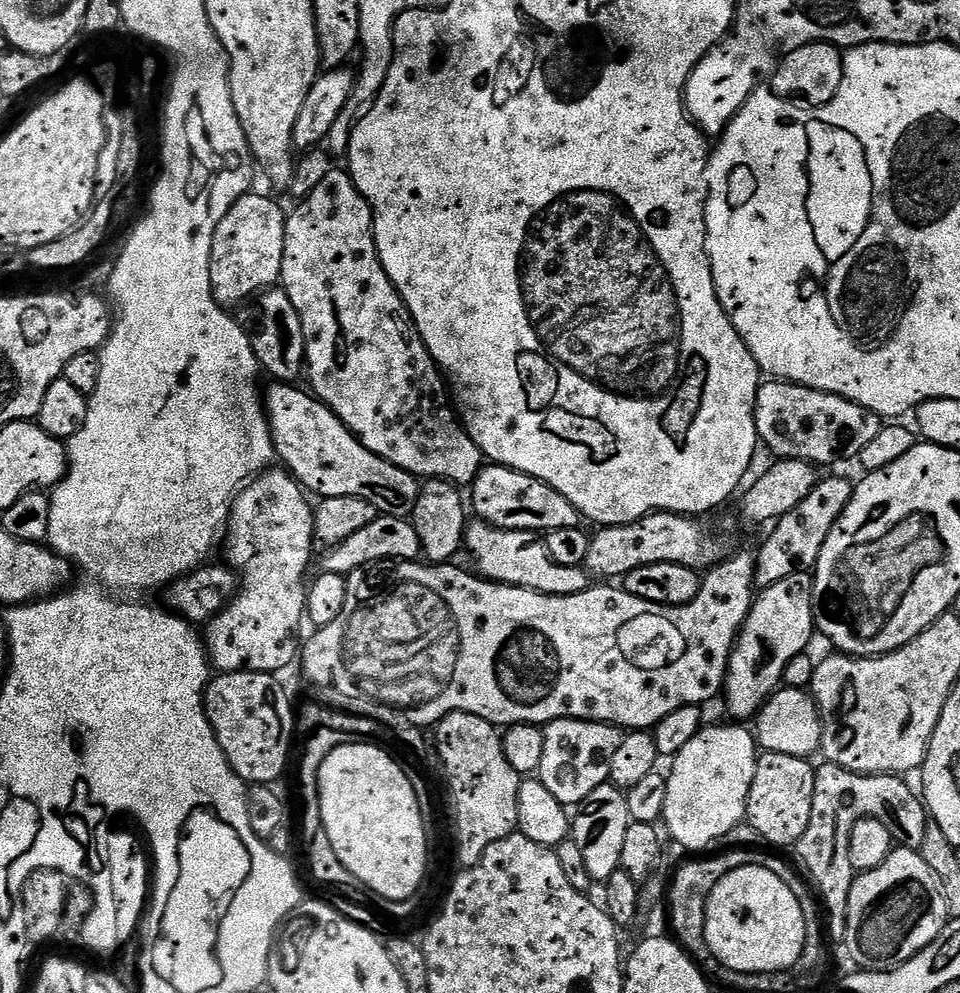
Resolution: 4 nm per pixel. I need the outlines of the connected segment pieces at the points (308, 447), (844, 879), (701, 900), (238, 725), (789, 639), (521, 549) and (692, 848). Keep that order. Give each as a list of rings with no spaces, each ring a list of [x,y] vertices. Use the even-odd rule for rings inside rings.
[[[272,382],[263,393],[264,410],[268,413],[268,425],[272,431],[272,441],[276,447],[276,455],[281,464],[309,493],[317,497],[326,496],[357,496],[370,506],[374,506],[377,513],[385,516],[411,517],[416,499],[420,493],[421,481],[406,470],[394,466],[389,460],[384,460],[374,454],[363,442],[357,438],[342,421],[330,411],[325,404],[320,403],[315,396],[304,392],[292,382]]]
[[[824,762],[821,765],[816,768],[814,778],[814,806],[810,810],[810,826],[806,826],[806,834],[802,834],[798,851],[800,851],[801,862],[808,867],[807,875],[811,883],[822,897],[822,904],[827,912],[827,931],[831,939],[833,936],[837,942],[840,942],[846,934],[848,899],[854,876],[848,870],[828,872],[828,856],[843,857],[847,853],[850,830],[854,830],[854,826],[862,818],[874,818],[885,824],[890,830],[893,841],[899,847],[920,850],[923,839],[926,838],[930,817],[927,808],[924,807],[923,799],[917,793],[915,796],[911,786],[904,781],[907,779],[899,775],[867,776],[861,772],[839,768],[837,764]]]
[[[724,852],[721,856],[708,856],[712,854],[704,854],[699,858],[688,858],[688,861],[677,870],[672,876],[672,885],[669,883],[666,888],[666,901],[668,900],[668,920],[672,923],[671,935],[675,937],[681,948],[704,969],[708,964],[708,960],[716,960],[714,954],[710,950],[710,946],[706,942],[704,935],[706,934],[706,902],[710,898],[710,890],[714,890],[714,886],[718,886],[718,882],[722,882],[722,878],[726,878],[726,874],[730,874],[730,870],[738,870],[742,866],[762,866],[763,868],[772,868],[772,856],[768,852]]]
[[[225,672],[209,679],[208,689],[204,691],[204,709],[210,726],[218,738],[218,746],[226,754],[230,766],[239,774],[245,785],[275,785],[276,779],[288,764],[288,751],[292,748],[292,731],[296,720],[292,717],[292,704],[284,693],[275,675],[266,672]]]
[[[808,572],[790,574],[782,582],[763,589],[753,599],[748,617],[740,627],[728,677],[724,679],[723,695],[728,696],[728,708],[736,716],[755,717],[772,693],[781,687],[790,658],[801,655],[814,636],[812,618],[812,576]]]
[[[476,518],[467,525],[464,533],[464,548],[466,556],[472,559],[471,567],[483,579],[493,584],[509,584],[515,588],[529,588],[535,592],[540,592],[543,596],[573,596],[582,594],[590,586],[590,576],[583,567],[558,566],[548,553],[548,545],[537,533],[519,532],[518,530],[506,530],[505,528],[493,528],[485,520]]]
[[[720,724],[717,728],[708,728],[709,726],[701,727],[698,734],[694,734],[694,738],[690,738],[690,742],[686,742],[686,746],[682,746],[682,750],[671,761],[672,772],[667,773],[668,785],[666,786],[666,806],[664,807],[664,814],[662,817],[663,827],[668,827],[667,835],[677,840],[682,847],[688,851],[688,854],[700,854],[711,846],[715,840],[720,840],[723,836],[728,836],[735,830],[739,824],[745,819],[748,810],[748,795],[750,794],[750,786],[754,782],[754,774],[756,773],[756,761],[758,759],[758,745],[756,743],[755,735],[751,731],[748,732],[744,728],[735,728],[732,724]]]

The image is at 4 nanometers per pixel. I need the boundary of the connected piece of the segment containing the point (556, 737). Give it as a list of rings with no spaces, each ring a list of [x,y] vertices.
[[[552,720],[543,725],[543,729],[544,747],[538,779],[558,802],[579,806],[598,786],[609,783],[610,762],[614,762],[614,754],[618,746],[622,746],[625,729],[615,724],[600,724],[597,720]]]

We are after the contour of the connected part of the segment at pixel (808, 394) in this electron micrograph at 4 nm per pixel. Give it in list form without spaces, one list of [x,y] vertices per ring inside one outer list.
[[[775,378],[761,383],[756,395],[756,435],[759,443],[773,452],[773,457],[782,460],[801,460],[813,466],[836,464],[839,460],[859,458],[866,446],[878,437],[882,427],[882,417],[866,410],[861,404],[850,402],[822,390],[807,388],[801,384],[790,384]]]

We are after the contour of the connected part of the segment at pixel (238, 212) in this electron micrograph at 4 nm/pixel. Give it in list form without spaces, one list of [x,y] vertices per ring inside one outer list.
[[[249,194],[240,196],[238,202],[230,206],[226,218],[218,222],[210,250],[210,282],[216,294],[216,300],[221,306],[240,304],[243,300],[250,299],[252,295],[255,297],[263,293],[279,281],[282,270],[285,219],[285,209],[280,209],[270,197]]]

